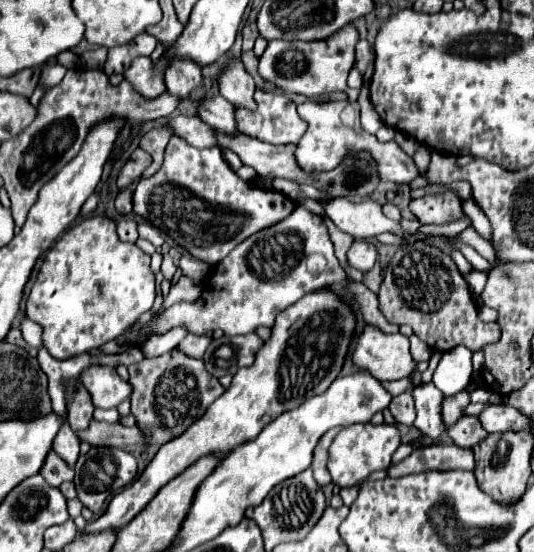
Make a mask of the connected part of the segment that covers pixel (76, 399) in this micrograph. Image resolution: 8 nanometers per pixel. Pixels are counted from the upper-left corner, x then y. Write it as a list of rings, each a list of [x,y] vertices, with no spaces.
[[[75,379],[67,381],[67,385],[65,385],[65,389],[67,389],[67,395],[65,395],[67,397],[67,411],[69,411],[67,421],[69,421],[73,431],[79,431],[79,429],[87,429],[87,425],[93,419],[95,407],[93,407],[93,401],[91,401],[91,395],[87,393],[87,389],[79,387],[79,391],[73,393],[73,389],[71,389],[73,385],[75,385]]]

